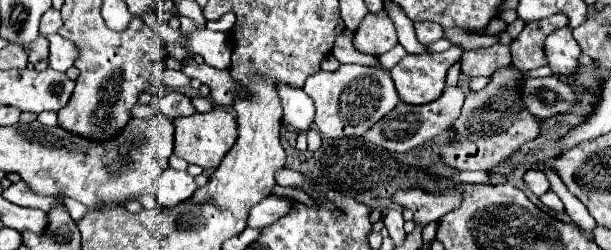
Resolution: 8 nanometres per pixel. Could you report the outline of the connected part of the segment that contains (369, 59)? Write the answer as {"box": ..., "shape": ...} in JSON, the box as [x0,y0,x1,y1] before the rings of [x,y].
{"box":[332,29,380,67],"shape":[[[346,29],[342,33],[342,37],[338,37],[338,41],[334,43],[332,55],[340,61],[340,63],[356,63],[356,65],[366,65],[366,67],[380,67],[380,61],[376,55],[364,55],[360,51],[354,49],[352,45],[352,33]]]}

